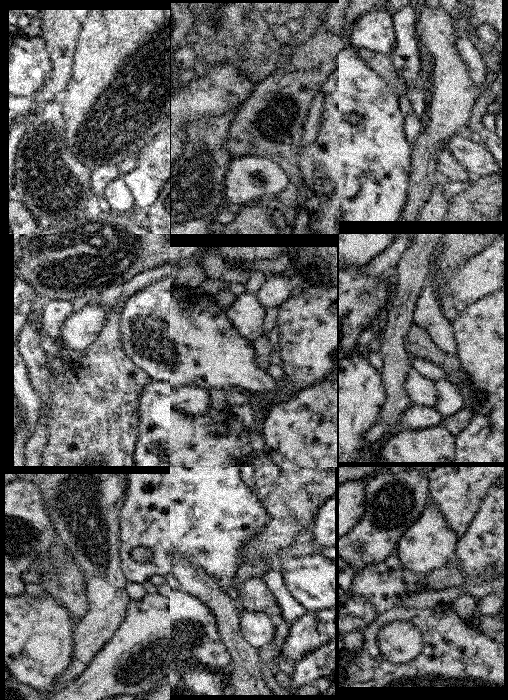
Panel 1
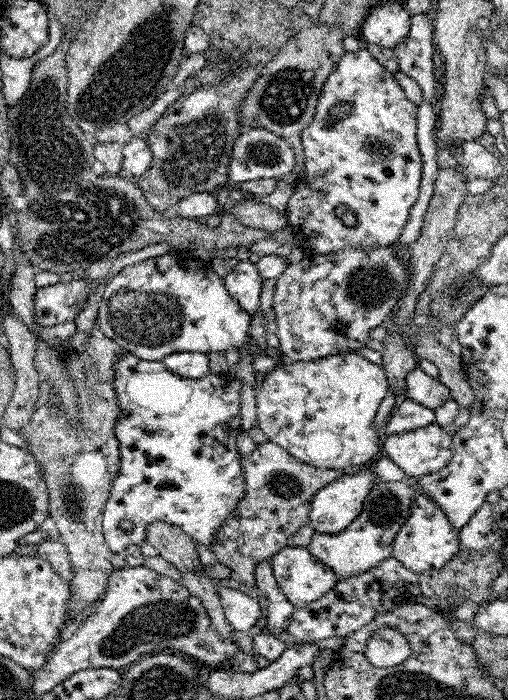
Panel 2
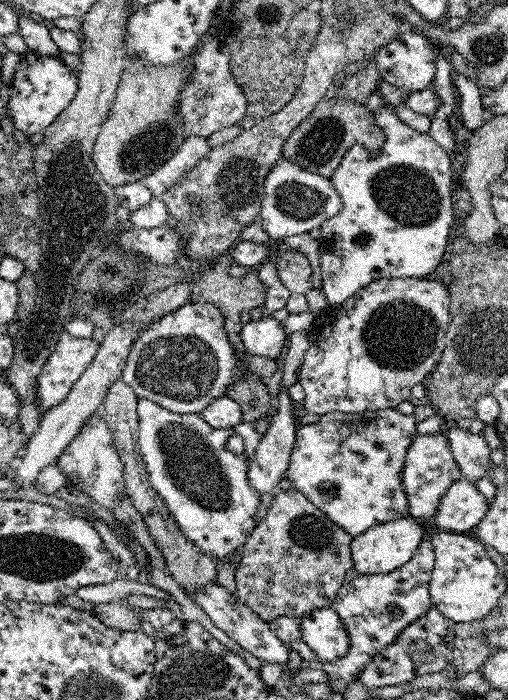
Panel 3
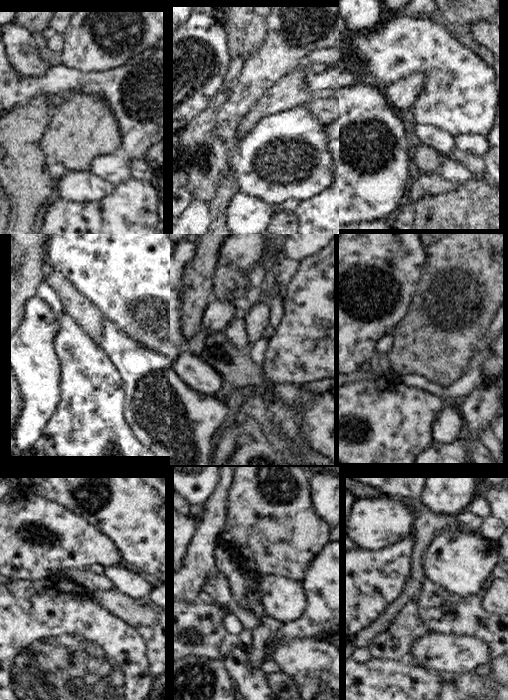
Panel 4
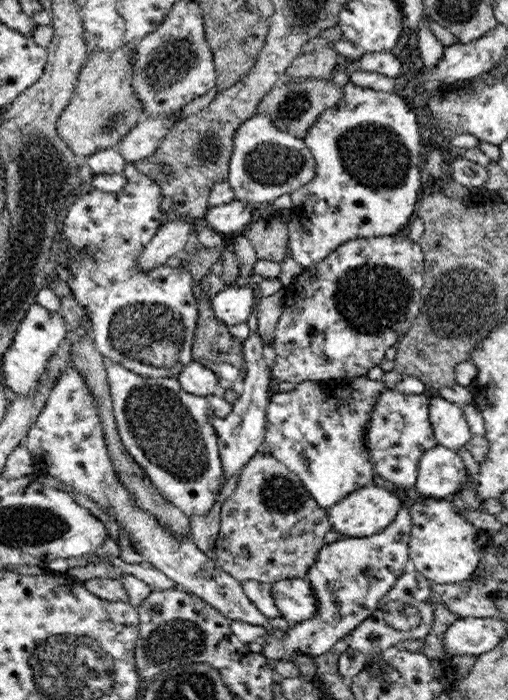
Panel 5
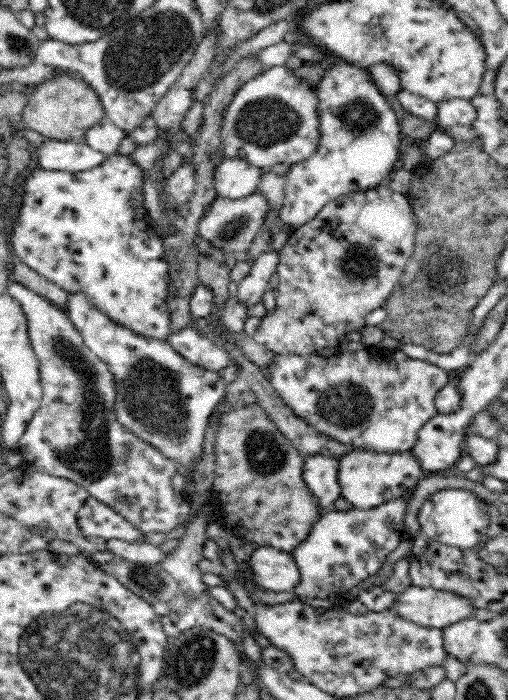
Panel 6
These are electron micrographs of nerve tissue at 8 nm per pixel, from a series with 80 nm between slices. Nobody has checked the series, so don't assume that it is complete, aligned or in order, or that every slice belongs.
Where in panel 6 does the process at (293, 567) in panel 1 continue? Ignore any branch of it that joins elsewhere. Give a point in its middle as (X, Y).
(274, 569)

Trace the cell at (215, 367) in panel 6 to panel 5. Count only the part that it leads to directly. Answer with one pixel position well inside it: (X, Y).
(195, 379)

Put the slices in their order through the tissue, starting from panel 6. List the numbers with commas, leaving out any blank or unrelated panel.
6, 4, 5, 3, 2, 1

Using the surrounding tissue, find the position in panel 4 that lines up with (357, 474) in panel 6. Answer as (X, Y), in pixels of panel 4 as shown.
(366, 516)

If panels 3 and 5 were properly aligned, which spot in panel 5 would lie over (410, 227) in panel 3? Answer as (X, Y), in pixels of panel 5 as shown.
(379, 191)

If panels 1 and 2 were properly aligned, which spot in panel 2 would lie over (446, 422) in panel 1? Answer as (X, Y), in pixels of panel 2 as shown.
(445, 418)

